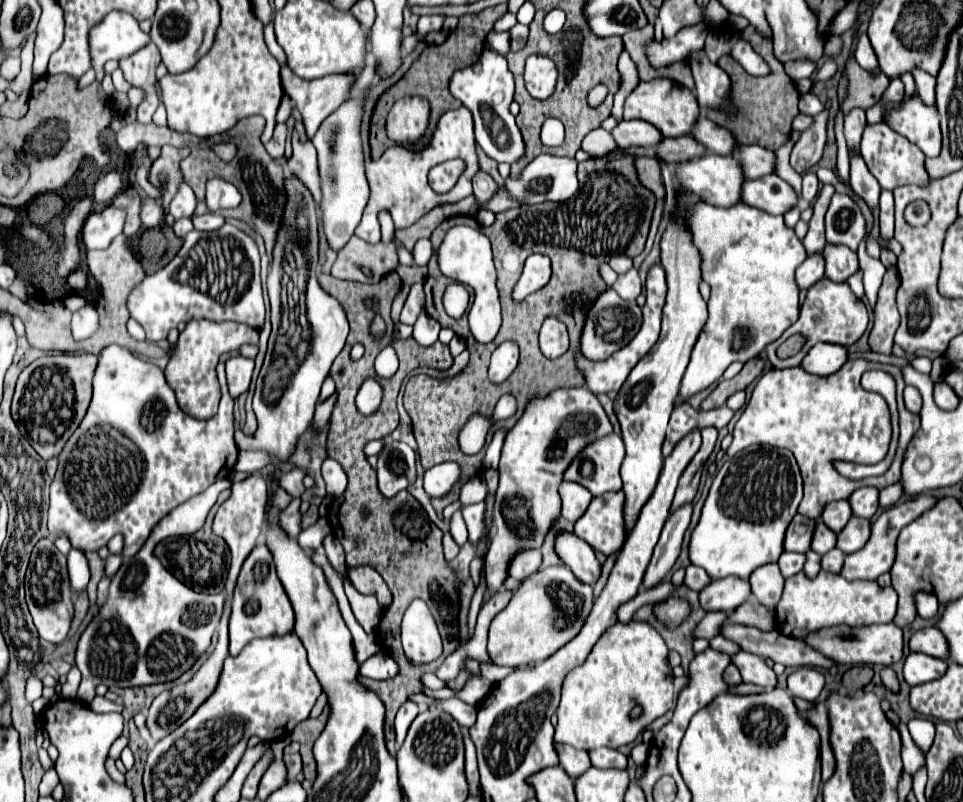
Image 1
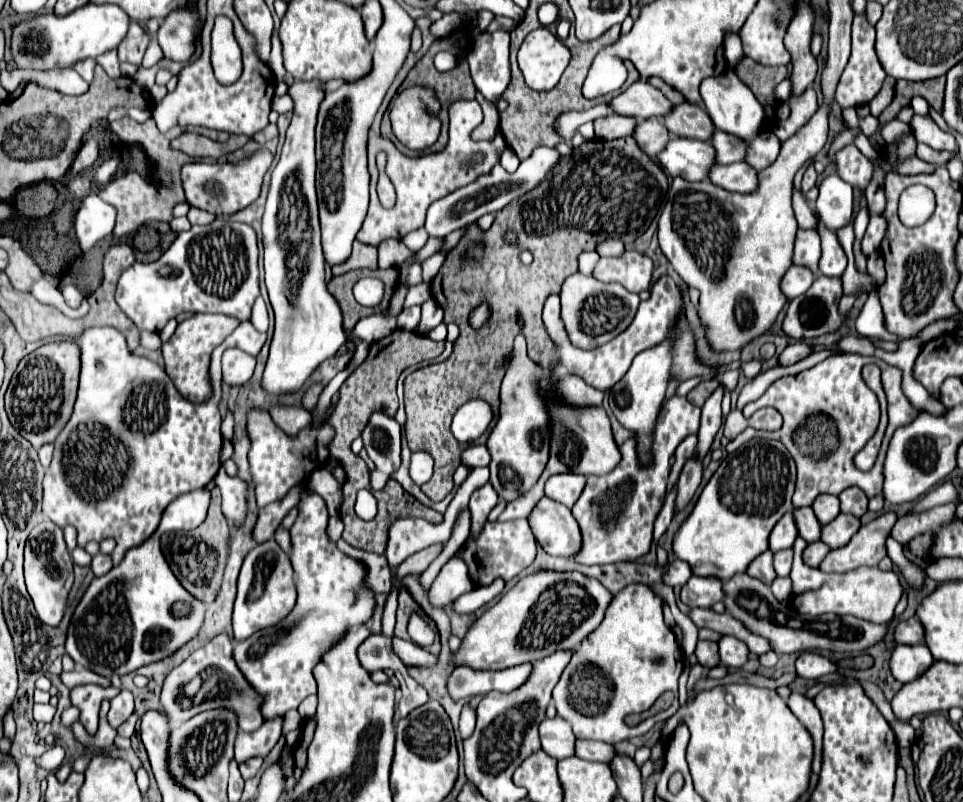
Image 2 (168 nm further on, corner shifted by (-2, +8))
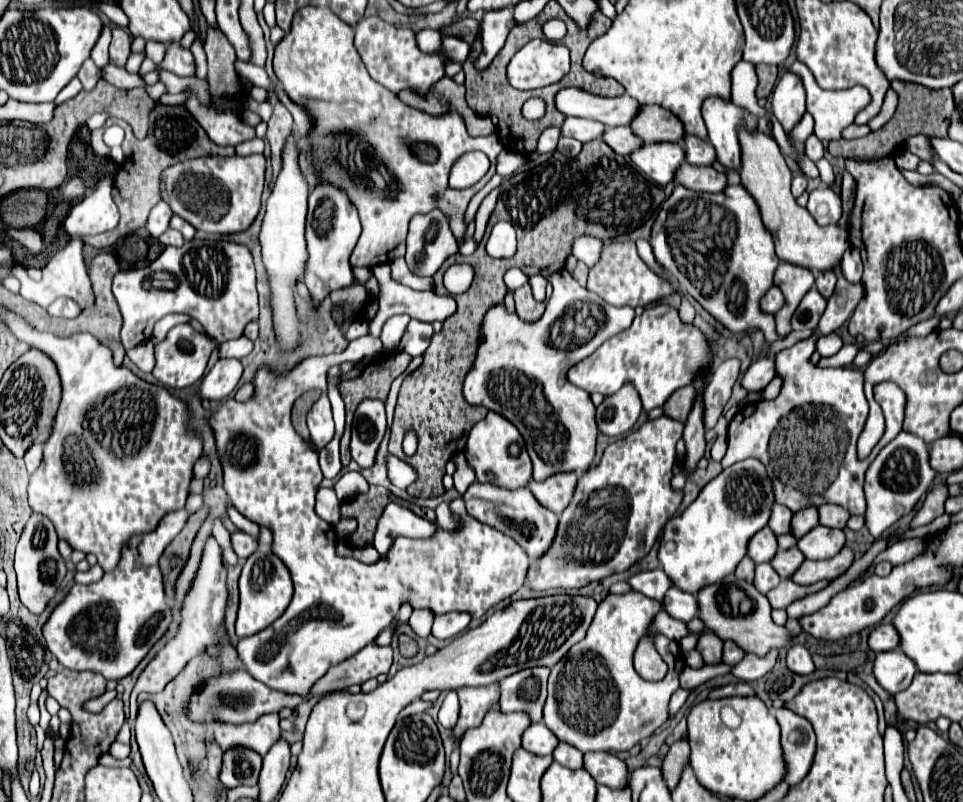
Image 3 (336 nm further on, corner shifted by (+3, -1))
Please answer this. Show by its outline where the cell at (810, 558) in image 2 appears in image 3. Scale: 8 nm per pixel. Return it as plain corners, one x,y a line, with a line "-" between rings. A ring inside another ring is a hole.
794,546
790,550
778,550
770,564
774,566
774,570
778,570
780,578
792,578
792,574
798,570
798,566
802,566
804,560
806,556

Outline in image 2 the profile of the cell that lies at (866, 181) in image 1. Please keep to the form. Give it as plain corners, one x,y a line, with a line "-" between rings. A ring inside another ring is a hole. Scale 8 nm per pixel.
873,215
869,221
869,227
861,239
861,251
865,257
869,257
871,253
875,253
879,249
879,243
883,239
885,233
885,221
881,215

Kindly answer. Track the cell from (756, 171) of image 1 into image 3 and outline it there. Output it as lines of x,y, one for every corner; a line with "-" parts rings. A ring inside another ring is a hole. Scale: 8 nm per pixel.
686,136
684,138
684,148
686,148
686,160
688,164
694,166
712,166
716,162
714,146
698,136

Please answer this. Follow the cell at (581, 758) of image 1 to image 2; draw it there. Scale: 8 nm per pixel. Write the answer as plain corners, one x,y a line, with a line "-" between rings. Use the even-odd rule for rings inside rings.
561,717
545,719
539,725
539,739
543,751
547,751
551,757
571,757
575,753
575,735
571,733
571,727

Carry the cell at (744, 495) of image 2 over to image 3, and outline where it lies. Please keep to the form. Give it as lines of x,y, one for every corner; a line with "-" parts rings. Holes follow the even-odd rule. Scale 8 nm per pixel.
746,458
724,468
710,480
698,498
664,526
664,536
658,550
658,560
674,586
696,594
702,586
720,582
734,574
738,562
746,556
750,538
768,526
774,506
774,484
768,470
758,458

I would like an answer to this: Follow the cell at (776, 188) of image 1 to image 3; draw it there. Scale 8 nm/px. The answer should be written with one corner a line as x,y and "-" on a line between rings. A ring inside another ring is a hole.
690,164
678,168
676,182
696,192
714,192
714,194
726,190
728,186
726,174
716,172
712,166
690,166

